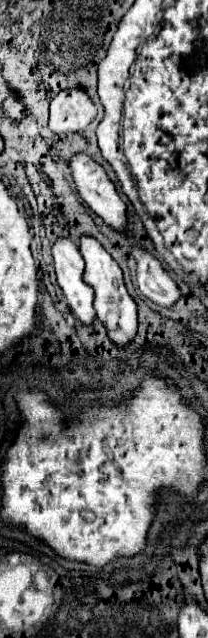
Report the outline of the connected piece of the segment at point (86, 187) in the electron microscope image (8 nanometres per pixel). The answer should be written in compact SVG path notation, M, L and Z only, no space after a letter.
M74 155L70 167L82 201L110 227L124 231L126 205L114 189L114 183L108 179L106 171L88 155Z

